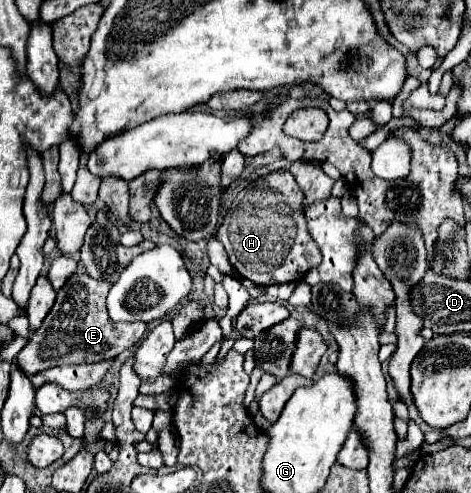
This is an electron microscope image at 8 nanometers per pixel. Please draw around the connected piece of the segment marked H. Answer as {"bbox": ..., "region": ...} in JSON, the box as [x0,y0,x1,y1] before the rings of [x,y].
{"bbox":[217,170,321,284],"region":[[[275,170],[249,184],[229,206],[229,216],[223,218],[223,226],[217,230],[217,238],[223,242],[231,264],[243,278],[259,284],[297,282],[317,262],[321,252],[307,232],[301,202],[305,194],[297,186],[297,180],[289,170]]]}

